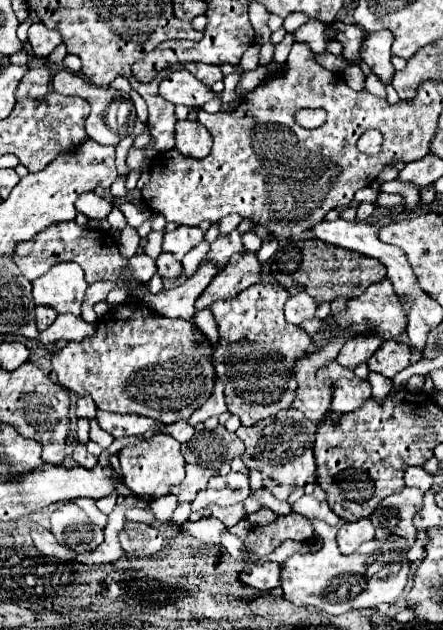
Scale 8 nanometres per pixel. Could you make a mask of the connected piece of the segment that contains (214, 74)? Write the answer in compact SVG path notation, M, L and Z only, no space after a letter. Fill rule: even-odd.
M189 63L189 65L185 65L183 69L187 69L189 73L193 73L199 81L203 81L205 85L213 85L215 81L219 81L219 79L223 79L223 73L221 73L221 69L219 67L215 67L215 65L203 65L203 63Z

